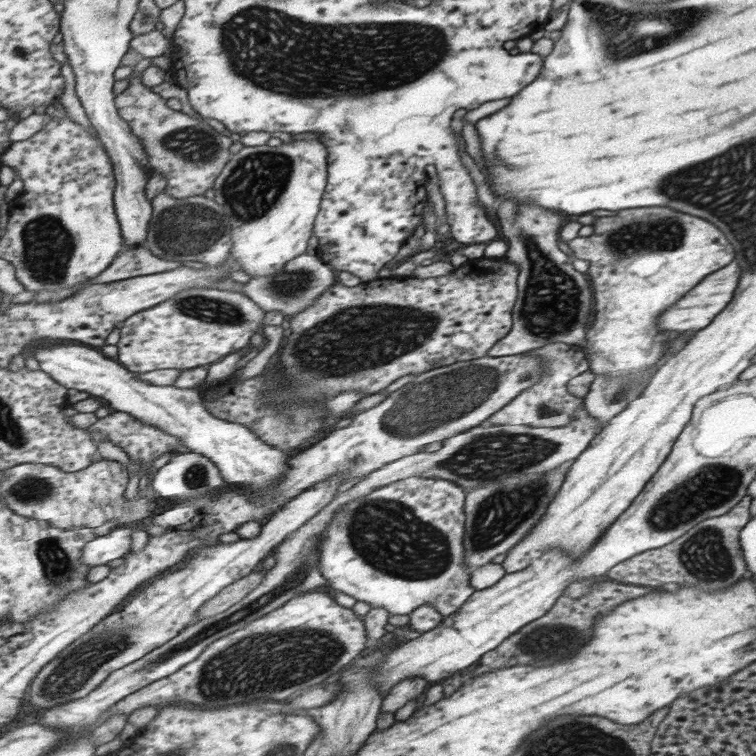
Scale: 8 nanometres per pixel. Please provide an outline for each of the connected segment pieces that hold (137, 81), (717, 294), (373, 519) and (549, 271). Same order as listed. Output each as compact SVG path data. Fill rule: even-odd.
M141 76L129 80L128 87L115 96L115 108L120 118L129 122L133 134L145 146L149 154L149 166L153 173L165 174L169 186L164 190L173 198L191 198L207 195L214 188L217 177L232 159L231 146L235 135L223 134L221 126L210 124L204 118L195 119L167 106L167 99L152 92Z
M733 262L733 266L725 266L725 270L717 270L717 274L712 273L701 281L701 284L693 286L693 289L685 293L675 305L664 310L663 315L659 317L660 330L675 330L682 333L686 330L698 331L707 328L727 308L728 302L732 301L736 287L739 285L739 274L741 274L739 264Z
M409 477L403 480L396 480L380 486L373 493L355 500L349 500L345 506L341 506L337 512L333 512L331 522L325 526L323 534L321 534L321 542L317 546L319 551L319 560L317 560L317 567L321 576L327 579L327 584L336 591L343 592L351 598L355 598L357 602L365 602L369 604L370 608L385 608L389 615L405 616L405 614L412 613L417 607L429 604L440 612L441 616L447 616L455 613L461 605L471 596L475 590L471 585L471 574L467 572L467 565L463 562L463 546L461 546L461 532L467 532L467 528L463 528L463 490L456 485L455 482L448 480L441 480L437 478L421 478Z
M505 200L499 202L497 216L501 234L507 238L505 258L511 258L520 275L516 279L517 300L511 314L512 328L486 356L519 355L552 342L584 346L585 328L591 322L591 290L585 276L573 270L571 258L557 248L557 230L561 228L563 216L553 210L515 206Z

